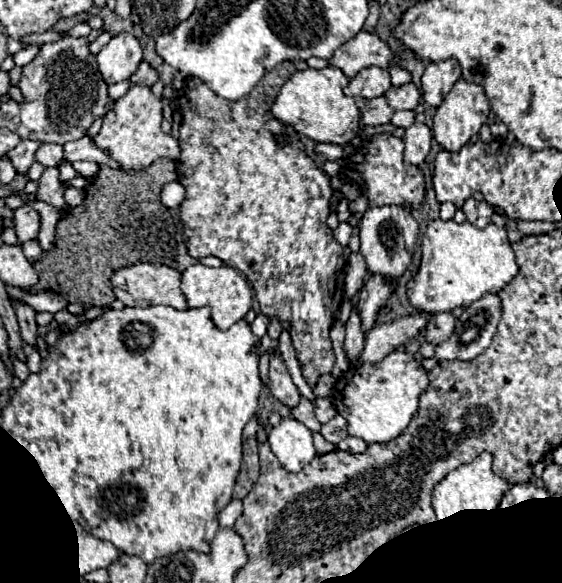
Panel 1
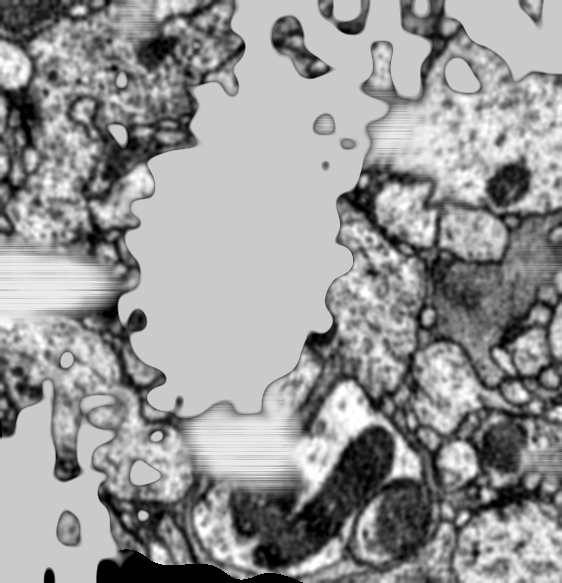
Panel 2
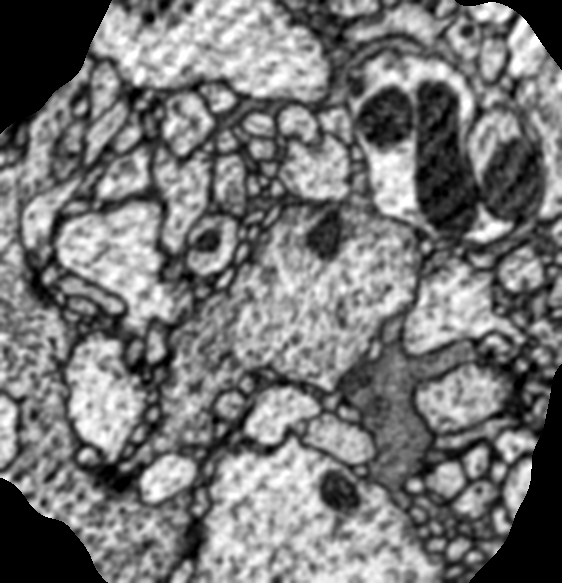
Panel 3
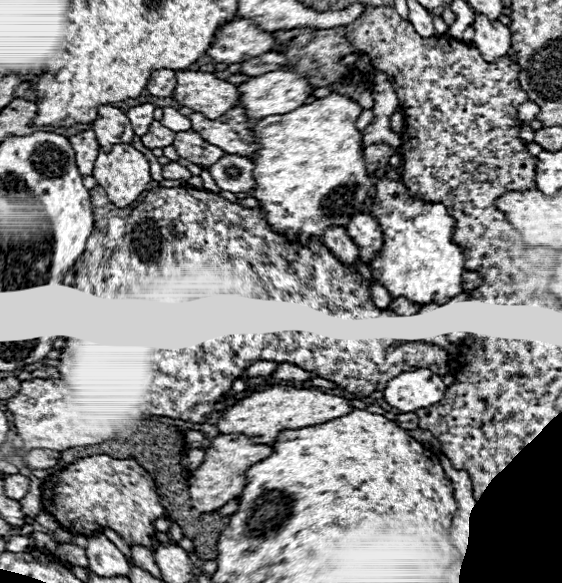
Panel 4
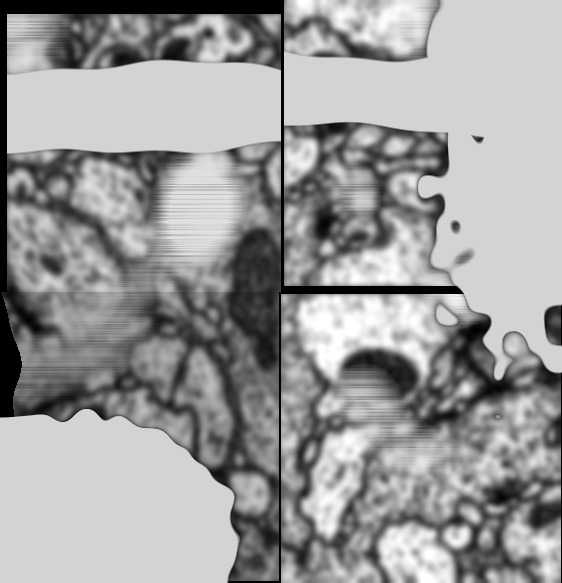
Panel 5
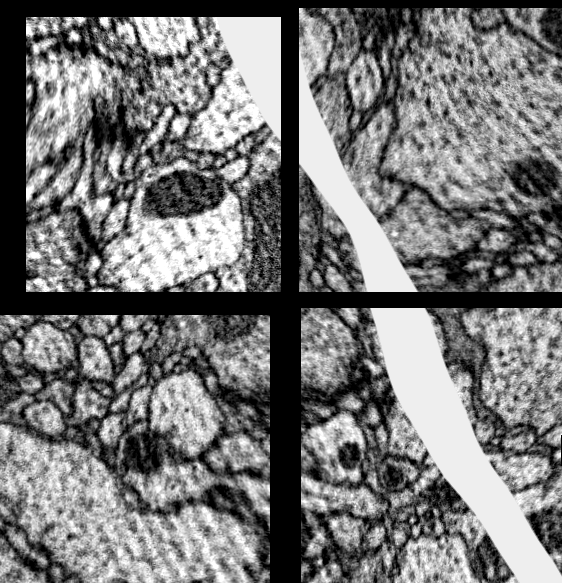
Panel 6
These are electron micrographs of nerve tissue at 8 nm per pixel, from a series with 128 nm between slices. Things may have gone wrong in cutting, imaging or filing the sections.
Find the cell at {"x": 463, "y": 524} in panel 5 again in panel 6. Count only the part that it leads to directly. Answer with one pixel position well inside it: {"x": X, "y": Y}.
{"x": 127, "y": 34}

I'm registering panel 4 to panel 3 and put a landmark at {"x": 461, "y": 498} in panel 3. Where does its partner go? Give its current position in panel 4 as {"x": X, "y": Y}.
{"x": 166, "y": 578}

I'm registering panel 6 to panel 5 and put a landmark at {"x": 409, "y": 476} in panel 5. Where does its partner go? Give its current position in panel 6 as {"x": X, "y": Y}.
{"x": 153, "y": 101}

